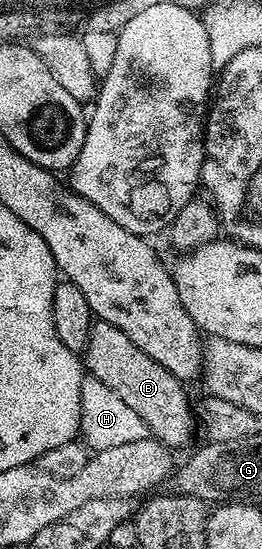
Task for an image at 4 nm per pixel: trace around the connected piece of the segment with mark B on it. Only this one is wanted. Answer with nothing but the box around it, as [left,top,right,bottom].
[85,321,197,449]

